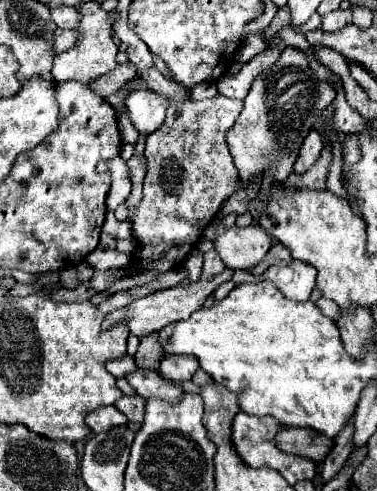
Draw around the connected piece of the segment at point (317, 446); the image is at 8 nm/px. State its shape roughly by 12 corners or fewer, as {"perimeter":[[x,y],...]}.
{"perimeter":[[314,429],[278,431],[284,453],[324,461],[334,441]]}

